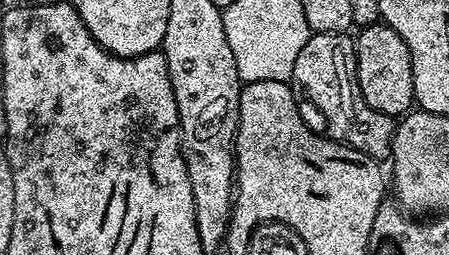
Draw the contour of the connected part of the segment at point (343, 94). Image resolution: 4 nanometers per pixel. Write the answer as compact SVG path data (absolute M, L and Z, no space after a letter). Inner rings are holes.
M341 32L312 34L305 42L305 46L301 46L301 54L297 54L297 62L293 66L290 83L304 101L307 99L323 115L323 120L327 123L325 132L330 139L338 140L340 144L345 144L348 148L355 148L358 152L372 156L380 162L386 161L390 157L396 121L392 117L373 110L365 102L355 77L355 41L350 35Z

